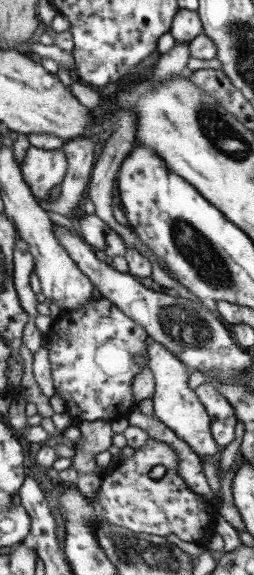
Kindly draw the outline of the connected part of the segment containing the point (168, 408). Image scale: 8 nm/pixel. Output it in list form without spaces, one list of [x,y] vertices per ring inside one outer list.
[[[154,341],[148,346],[148,350],[150,355],[148,366],[151,368],[156,381],[156,392],[153,397],[154,414],[176,435],[179,435],[203,460],[206,457],[218,457],[221,448],[212,435],[211,417],[207,412],[207,407],[189,385],[191,369],[161,342]]]

